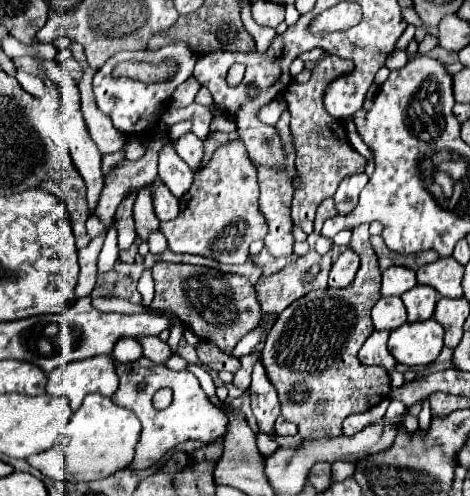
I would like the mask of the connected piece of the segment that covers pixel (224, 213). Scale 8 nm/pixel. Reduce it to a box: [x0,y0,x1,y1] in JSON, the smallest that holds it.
[159,140,267,264]

